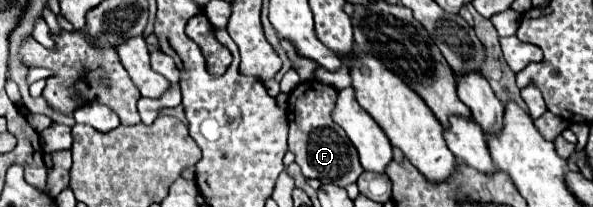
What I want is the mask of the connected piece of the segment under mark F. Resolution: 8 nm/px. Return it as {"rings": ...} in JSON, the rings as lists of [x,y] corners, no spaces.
{"rings":[[[319,81],[299,83],[289,97],[289,151],[295,153],[295,161],[301,167],[305,177],[315,177],[321,183],[333,183],[339,187],[347,187],[355,183],[363,173],[357,151],[345,131],[333,121],[331,113],[335,109],[337,89],[331,85],[323,85]]]}

